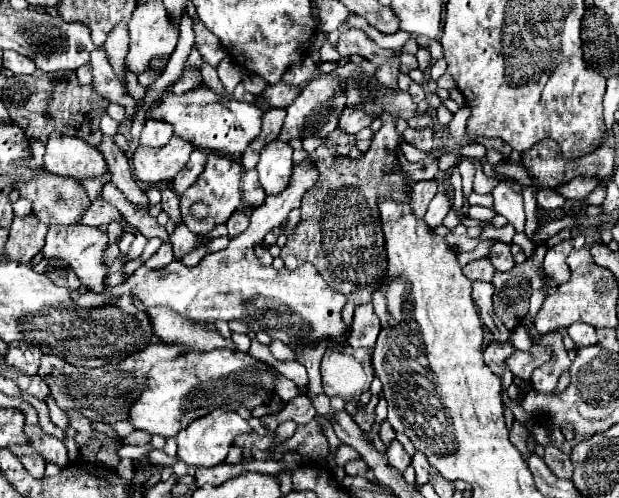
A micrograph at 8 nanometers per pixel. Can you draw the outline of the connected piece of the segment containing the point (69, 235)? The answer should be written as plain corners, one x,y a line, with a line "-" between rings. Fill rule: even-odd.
74,224
70,228
50,226
44,240
42,254
44,258
58,258
58,260
68,262
76,270
80,282
86,284
90,290
98,292
104,288
104,276
106,276
106,268
102,264
102,252
104,252
106,242
108,242
108,234
100,228
92,228
86,224

